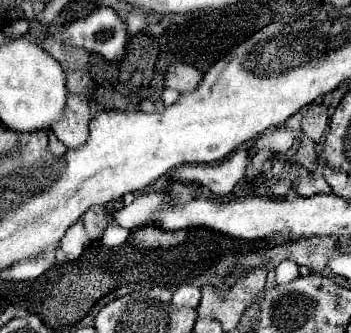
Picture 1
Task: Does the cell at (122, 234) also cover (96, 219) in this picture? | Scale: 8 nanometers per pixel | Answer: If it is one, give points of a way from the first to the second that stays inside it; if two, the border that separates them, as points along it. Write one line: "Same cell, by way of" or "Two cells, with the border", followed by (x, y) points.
Two cells, with the border (100, 240), (100, 237), (102, 236), (103, 232), (105, 231), (105, 228), (107, 227), (107, 220), (109, 220), (109, 218), (111, 217)

